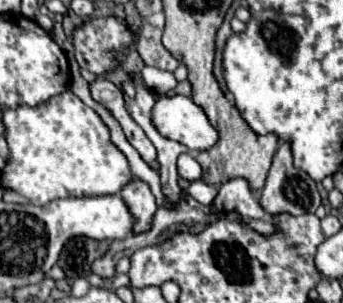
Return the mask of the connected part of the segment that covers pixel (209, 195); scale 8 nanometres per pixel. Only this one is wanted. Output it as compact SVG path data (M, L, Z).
M192 181L190 187L184 187L182 189L184 195L190 195L194 197L198 203L202 205L212 205L212 199L214 199L214 193L216 193L216 187L208 187L204 181Z

